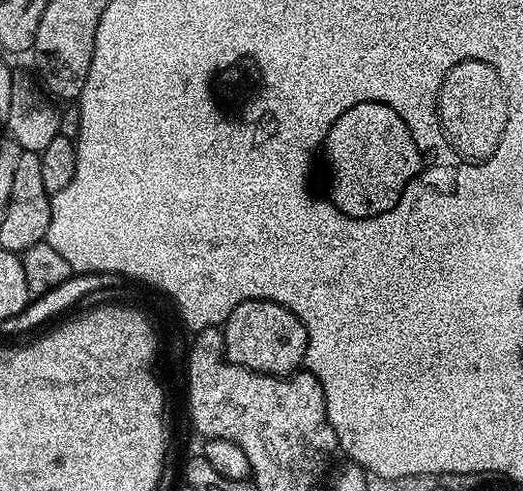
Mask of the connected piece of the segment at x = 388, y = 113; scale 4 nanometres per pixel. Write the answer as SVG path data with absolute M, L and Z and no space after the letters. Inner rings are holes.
M371 101L348 107L332 123L326 136L324 157L325 153L326 169L330 172L328 200L349 217L379 217L392 211L424 165L423 150L412 139L408 123L392 107Z

